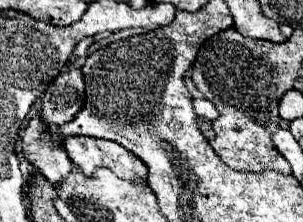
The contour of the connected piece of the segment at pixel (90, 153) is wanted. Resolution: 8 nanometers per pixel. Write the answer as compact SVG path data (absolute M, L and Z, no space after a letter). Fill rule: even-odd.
M67 137L65 151L69 153L73 165L81 167L85 177L93 175L97 167L107 167L121 179L129 179L131 183L147 183L145 163L113 141L95 137Z

